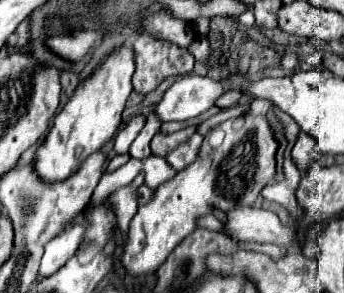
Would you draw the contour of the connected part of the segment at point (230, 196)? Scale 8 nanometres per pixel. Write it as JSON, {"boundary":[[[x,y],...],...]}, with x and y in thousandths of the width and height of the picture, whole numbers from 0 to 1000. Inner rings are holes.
{"boundary":[[[701,392],[689,406],[666,406],[666,413],[619,433],[590,474],[573,549],[555,556],[549,570],[538,570],[532,584],[520,584],[485,625],[462,631],[445,679],[427,700],[410,700],[404,720],[392,727],[375,795],[369,795],[369,823],[358,836],[358,870],[352,870],[352,898],[358,898],[363,925],[381,945],[451,932],[462,918],[462,904],[485,884],[485,870],[567,782],[573,741],[613,727],[619,706],[631,706],[642,720],[666,720],[689,700],[735,700],[735,686],[747,679],[759,645],[799,597],[799,515],[805,515],[805,481],[794,474],[788,433],[770,413],[770,399]]]}

